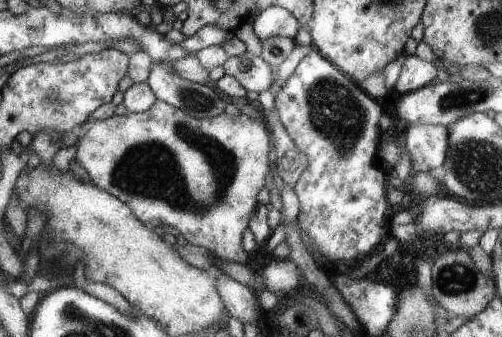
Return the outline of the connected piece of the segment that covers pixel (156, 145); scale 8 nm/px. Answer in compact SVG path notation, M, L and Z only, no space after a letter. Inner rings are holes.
M156 101L146 112L130 113L128 115L112 115L104 120L86 120L80 126L81 132L78 130L78 140L75 144L75 159L82 168L87 170L87 176L102 190L109 192L116 198L126 203L130 210L143 222L146 226L161 226L169 231L182 234L191 245L206 249L221 260L229 260L229 262L241 262L246 264L248 254L242 250L242 234L248 230L248 222L254 214L256 208L256 196L264 186L266 176L270 174L272 166L270 166L270 150L272 150L272 140L270 134L264 126L264 120L259 118L251 118L249 115L241 114L238 116L230 116L222 113L211 119L195 119L193 116L186 114L183 110L164 101Z

